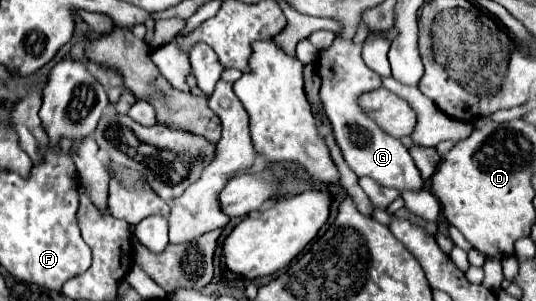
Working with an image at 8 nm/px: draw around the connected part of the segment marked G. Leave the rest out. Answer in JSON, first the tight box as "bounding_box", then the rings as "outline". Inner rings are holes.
{"bounding_box":[315,36,423,192],"outline":[[[335,36],[333,44],[327,50],[319,52],[319,60],[315,62],[315,66],[321,78],[319,98],[323,104],[323,112],[333,126],[333,136],[337,138],[335,142],[341,148],[345,162],[359,178],[369,176],[383,186],[397,188],[399,192],[407,188],[415,190],[423,186],[423,180],[409,150],[401,144],[401,140],[385,134],[385,130],[381,130],[377,122],[373,122],[373,118],[369,118],[361,110],[361,106],[357,106],[357,98],[361,94],[377,90],[377,86],[381,86],[381,76],[369,70],[369,66],[365,66],[361,58],[363,46],[365,42],[353,42],[345,40],[343,36]]]}

